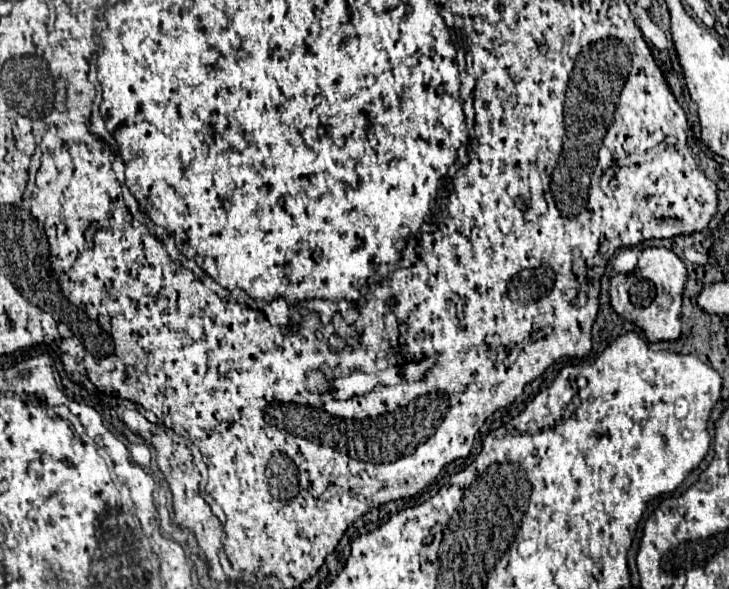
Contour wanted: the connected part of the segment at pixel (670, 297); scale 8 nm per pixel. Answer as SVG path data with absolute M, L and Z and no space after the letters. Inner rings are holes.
M645 248L631 276L617 274L611 278L611 308L625 320L637 324L649 342L677 340L681 334L681 294L687 282L687 268L667 248Z

